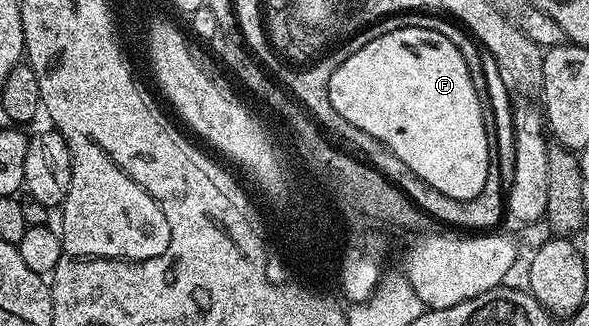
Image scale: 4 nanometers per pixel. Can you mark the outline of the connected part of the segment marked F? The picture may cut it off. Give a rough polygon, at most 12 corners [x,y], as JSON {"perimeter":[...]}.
{"perimeter":[[394,30],[340,64],[333,105],[457,200],[493,160],[441,32]]}

